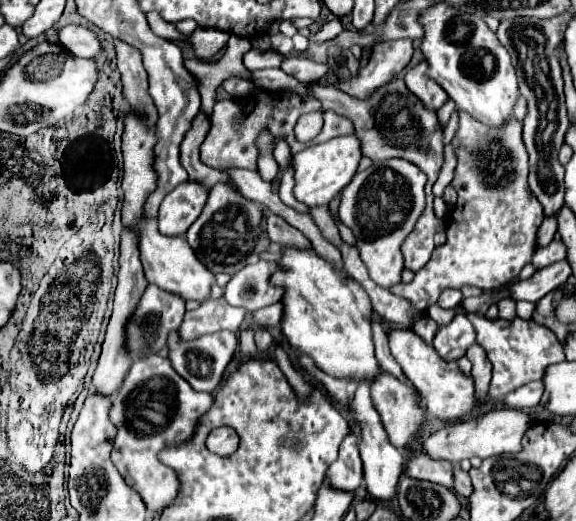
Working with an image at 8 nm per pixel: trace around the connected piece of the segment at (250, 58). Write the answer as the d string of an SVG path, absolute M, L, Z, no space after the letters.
M252 48L244 54L244 66L248 70L260 70L260 68L280 68L284 60L296 58L296 54L282 54L274 50L262 50L262 48Z

